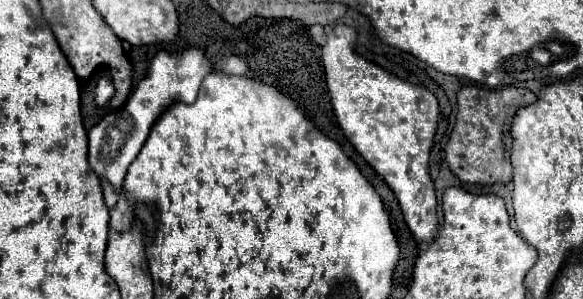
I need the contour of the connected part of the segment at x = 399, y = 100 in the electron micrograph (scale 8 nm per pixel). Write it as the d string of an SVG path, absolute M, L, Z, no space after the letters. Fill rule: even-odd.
M335 25L331 33L325 35L323 51L323 67L325 67L325 81L327 91L331 97L331 107L337 117L339 127L343 129L347 141L355 147L355 151L367 159L367 163L385 179L385 183L393 189L399 207L403 211L405 223L411 229L417 243L433 243L439 227L437 217L437 197L435 187L429 172L430 153L433 147L433 135L437 131L439 121L439 107L437 99L431 91L425 87L411 85L409 81L403 81L389 71L381 69L379 65L367 61L365 57L355 53L355 39L357 31L349 25Z

